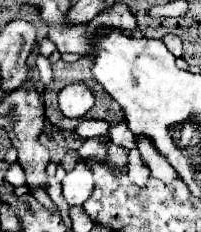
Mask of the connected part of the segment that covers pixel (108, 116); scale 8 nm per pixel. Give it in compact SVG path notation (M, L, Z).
M100 86L100 92L94 92L96 104L92 106L92 110L88 110L84 114L84 118L94 118L94 120L104 120L110 126L118 124L120 120L124 120L124 112L122 108L118 108L118 104L114 104L114 100L110 100L108 92Z

